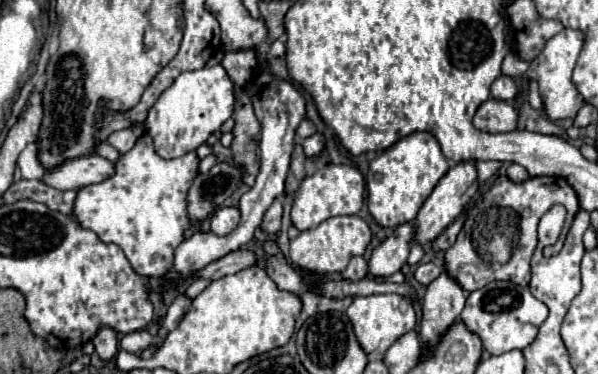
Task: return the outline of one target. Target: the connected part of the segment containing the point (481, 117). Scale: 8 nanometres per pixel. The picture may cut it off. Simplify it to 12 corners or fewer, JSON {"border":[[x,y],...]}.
{"border":[[486,100],[474,126],[482,132],[512,132],[518,114],[510,102]]}

